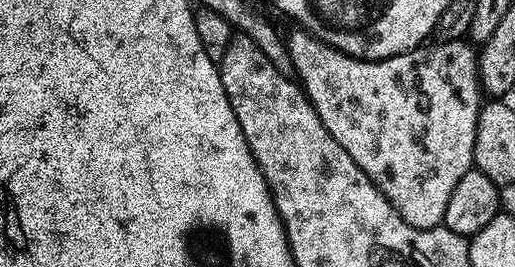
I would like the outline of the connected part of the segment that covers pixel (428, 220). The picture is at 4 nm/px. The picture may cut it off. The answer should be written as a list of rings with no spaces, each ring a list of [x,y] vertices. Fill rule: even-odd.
[[[295,31],[286,36],[288,52],[299,83],[304,89],[304,94],[314,106],[316,113],[322,118],[326,130],[335,138],[338,146],[342,146],[342,150],[346,150],[350,154],[350,158],[354,158],[354,162],[368,175],[372,185],[388,199],[390,206],[407,224],[419,229],[437,227],[443,221],[446,214],[446,202],[450,202],[450,194],[454,194],[454,186],[458,186],[458,178],[462,178],[462,174],[466,174],[473,167],[472,151],[476,141],[476,119],[480,116],[482,107],[482,99],[480,100],[482,84],[478,79],[477,57],[474,52],[471,52],[473,49],[467,43],[459,40],[447,40],[437,43],[438,46],[434,48],[421,46],[413,48],[411,52],[391,56],[386,60],[355,60],[337,51],[336,48],[330,47],[329,44],[322,43],[315,36],[311,36],[309,32]]]

